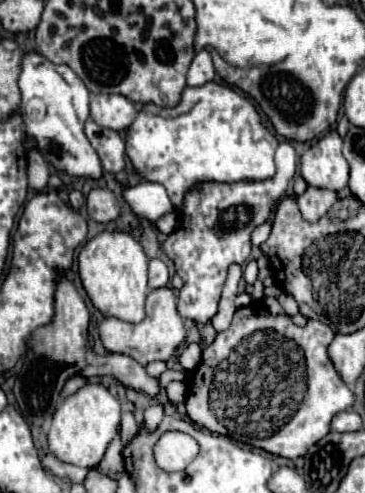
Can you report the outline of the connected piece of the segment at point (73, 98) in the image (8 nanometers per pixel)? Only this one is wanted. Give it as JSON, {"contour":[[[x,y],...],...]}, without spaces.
{"contour":[[[27,53],[21,65],[19,89],[23,95],[19,111],[25,133],[37,141],[41,155],[59,171],[99,179],[103,175],[101,161],[83,133],[83,125],[89,117],[89,91],[83,87],[83,81],[67,65],[55,65],[39,53]]]}

